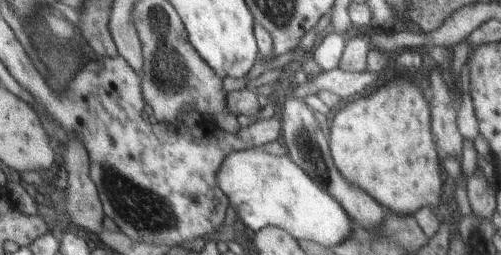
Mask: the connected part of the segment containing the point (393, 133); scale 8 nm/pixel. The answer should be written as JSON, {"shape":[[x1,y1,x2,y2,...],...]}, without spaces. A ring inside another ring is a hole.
{"shape":[[398,74,382,83,376,91,354,99,353,102,347,102,345,105,340,106,335,112,332,112,328,117,327,125,328,131,328,149,330,159,338,171,338,175,344,175,346,181,350,183,356,183,358,187,362,187,372,199,376,199,378,203,382,203,384,207,388,207,392,213,410,213,410,211,416,211,418,207,426,205,426,208,434,203,438,203,438,191,440,191,440,177,438,177,438,155,436,155,436,149,434,149,434,141,432,141,432,135,430,135,430,113,428,113,428,103,422,95,422,91,412,83,409,78,400,77]]}

